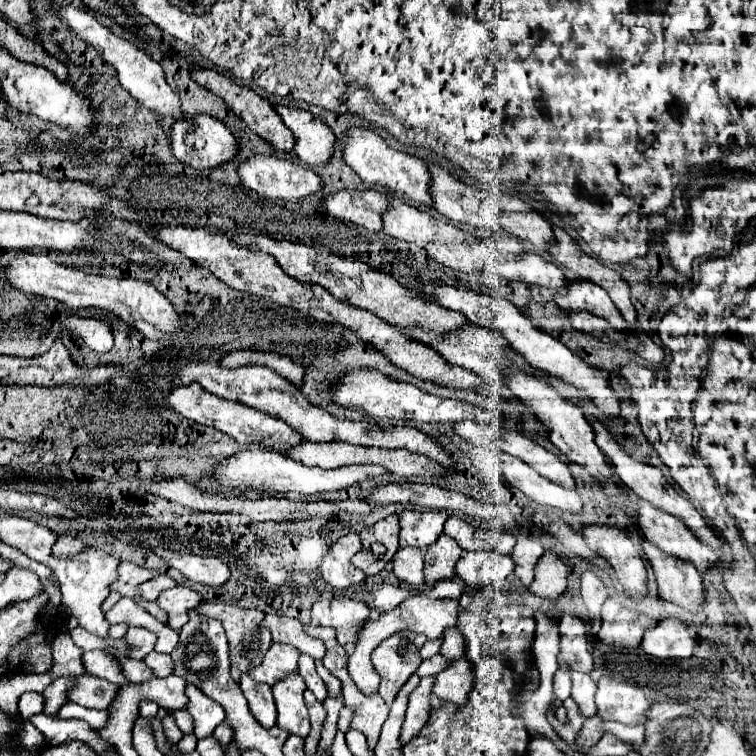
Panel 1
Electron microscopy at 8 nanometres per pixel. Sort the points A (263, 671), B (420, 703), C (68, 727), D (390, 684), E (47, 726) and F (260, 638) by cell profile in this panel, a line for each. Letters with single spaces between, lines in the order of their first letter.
A
B
C E
D
F

